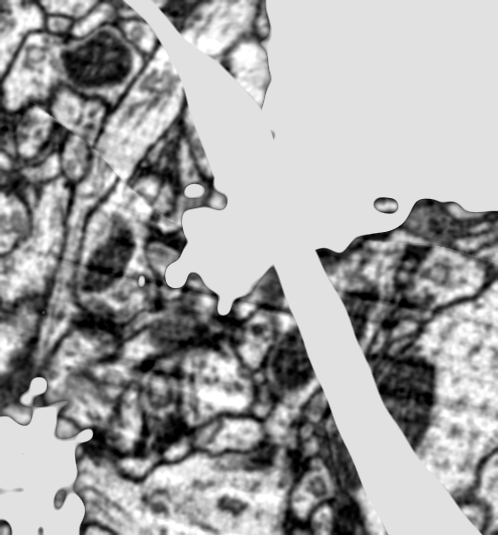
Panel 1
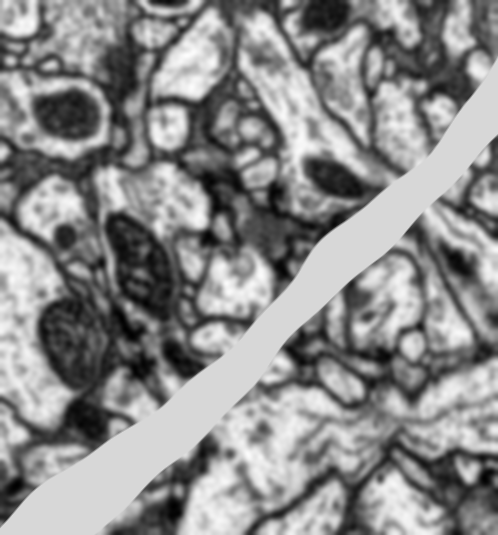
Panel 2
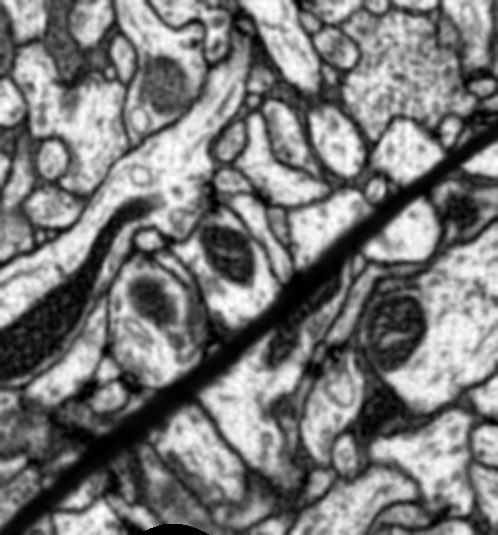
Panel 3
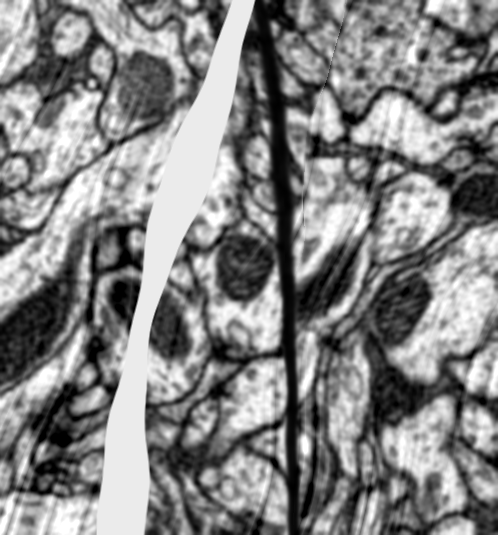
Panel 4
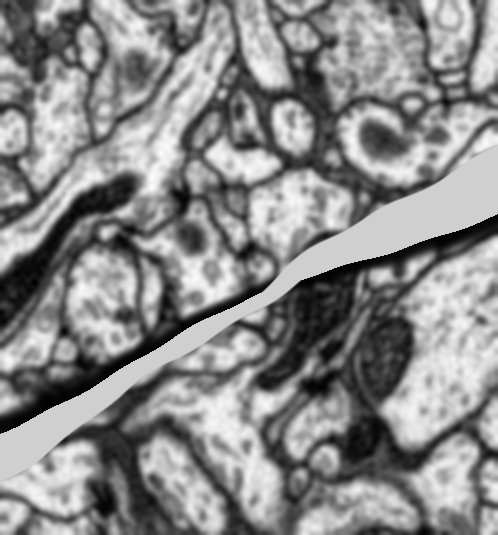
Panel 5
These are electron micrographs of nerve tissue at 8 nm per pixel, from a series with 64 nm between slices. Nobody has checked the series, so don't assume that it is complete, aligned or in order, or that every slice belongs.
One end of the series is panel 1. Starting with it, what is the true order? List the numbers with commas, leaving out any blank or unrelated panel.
1, 2, 5, 3, 4

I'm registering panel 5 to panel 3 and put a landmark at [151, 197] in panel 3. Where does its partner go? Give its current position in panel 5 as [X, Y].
[119, 188]

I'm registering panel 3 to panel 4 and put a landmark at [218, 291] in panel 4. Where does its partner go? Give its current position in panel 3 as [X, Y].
[211, 274]

